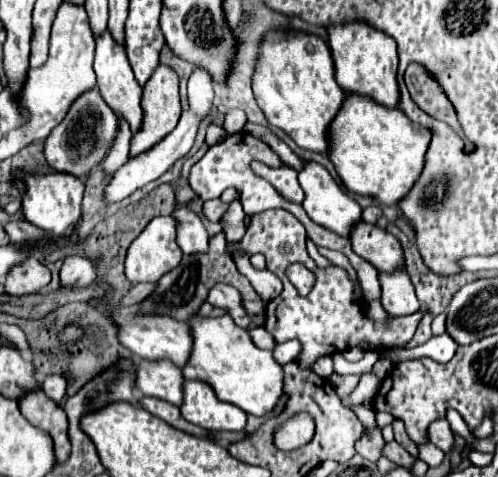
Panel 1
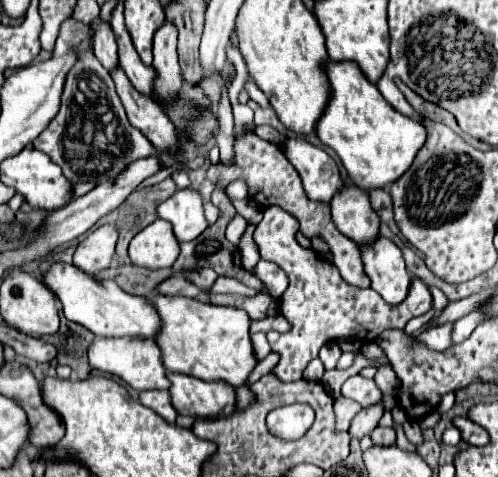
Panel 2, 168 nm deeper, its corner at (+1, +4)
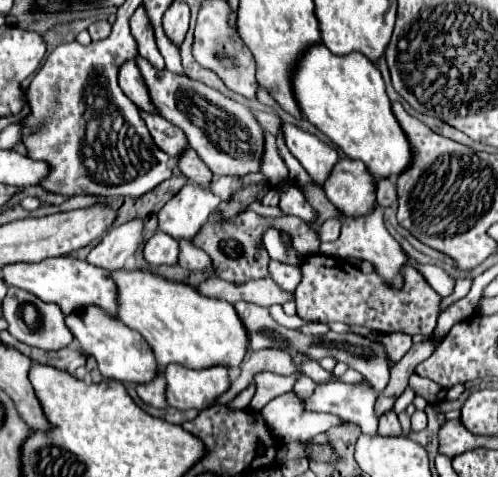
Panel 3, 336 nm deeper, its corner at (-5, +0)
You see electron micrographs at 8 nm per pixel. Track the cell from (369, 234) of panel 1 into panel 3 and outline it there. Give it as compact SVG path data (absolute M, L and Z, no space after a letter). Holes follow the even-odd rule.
M341 158L333 166L323 190L345 216L367 214L375 206L375 178L359 160Z

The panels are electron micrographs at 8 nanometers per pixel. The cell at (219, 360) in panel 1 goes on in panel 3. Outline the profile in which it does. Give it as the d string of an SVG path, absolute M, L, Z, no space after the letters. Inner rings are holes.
M139 268L111 272L111 280L117 286L119 320L145 338L149 348L155 352L159 366L167 366L171 362L193 370L215 364L223 364L227 368L241 366L249 348L247 332L229 302L203 296L195 286L173 282L155 272Z

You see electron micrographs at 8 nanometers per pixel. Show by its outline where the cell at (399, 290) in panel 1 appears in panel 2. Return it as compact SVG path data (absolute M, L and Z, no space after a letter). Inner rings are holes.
M381 236L371 246L361 246L361 252L363 252L365 272L371 278L371 288L377 290L387 304L401 304L407 298L409 288L411 288L411 280L413 280L409 276L407 268L405 268L405 260L403 260L401 250L391 240L387 240L387 238Z

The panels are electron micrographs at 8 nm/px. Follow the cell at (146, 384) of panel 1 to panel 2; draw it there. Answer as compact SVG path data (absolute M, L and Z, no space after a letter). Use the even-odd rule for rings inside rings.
M95 338L95 342L89 348L89 364L95 370L115 374L123 378L131 388L137 392L143 390L169 390L171 382L167 378L167 370L161 360L161 350L155 340L137 340L137 338L117 338L117 340L105 340Z

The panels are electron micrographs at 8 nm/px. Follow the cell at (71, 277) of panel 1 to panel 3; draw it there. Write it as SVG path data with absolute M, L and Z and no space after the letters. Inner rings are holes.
M131 220L111 228L101 242L91 250L87 262L109 272L127 266L129 258L143 244L143 220Z

